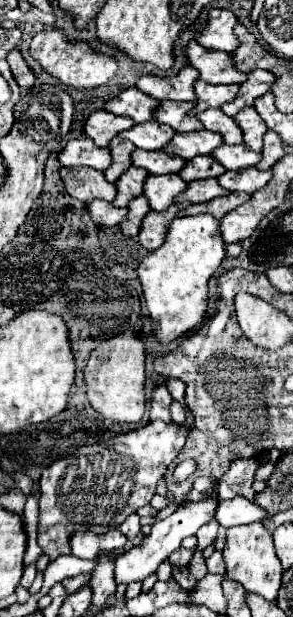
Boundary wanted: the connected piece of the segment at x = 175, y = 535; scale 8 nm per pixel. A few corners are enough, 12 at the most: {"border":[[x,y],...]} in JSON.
{"border":[[218,494],[188,502],[116,560],[116,584],[142,582],[214,516]]}

